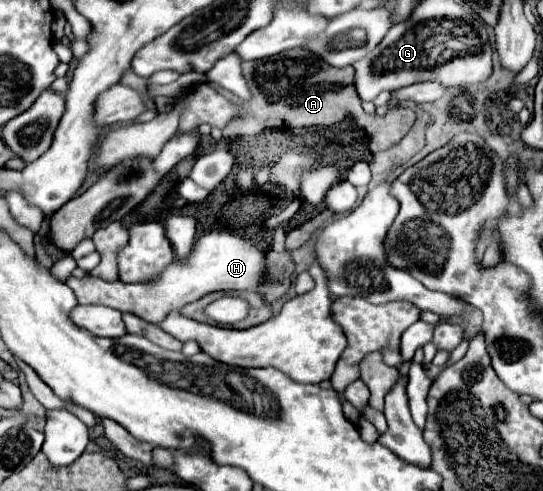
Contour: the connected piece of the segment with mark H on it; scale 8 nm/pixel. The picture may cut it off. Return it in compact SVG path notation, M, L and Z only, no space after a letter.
M204 233L196 239L192 253L186 259L176 259L166 265L154 279L142 283L102 281L92 273L84 277L70 277L66 285L74 291L80 305L106 305L122 313L132 313L150 323L160 323L170 311L182 309L186 303L198 301L200 297L214 291L238 291L254 289L262 283L264 273L264 251L254 243L232 235L232 233Z

